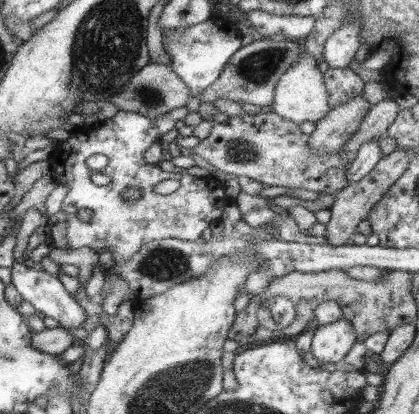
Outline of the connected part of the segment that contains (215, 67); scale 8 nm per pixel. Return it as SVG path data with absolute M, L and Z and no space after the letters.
M212 16L209 20L192 24L182 31L171 29L164 34L163 48L171 59L168 65L191 89L191 97L188 98L187 105L185 105L189 112L197 112L198 107L203 104L203 101L199 99L201 92L205 92L205 89L220 77L230 58L242 47L242 34L237 22L222 16Z

